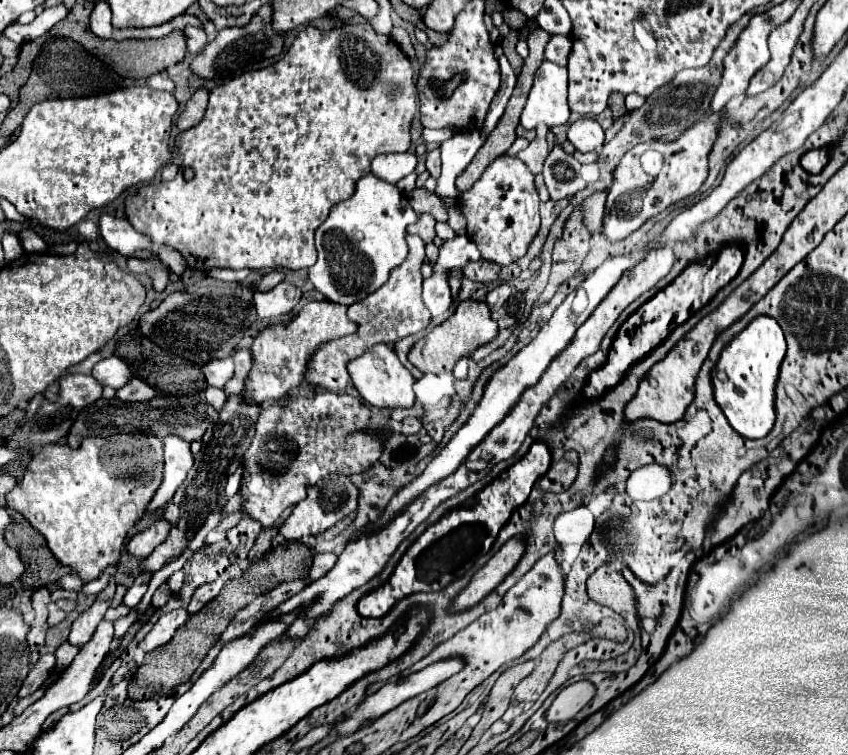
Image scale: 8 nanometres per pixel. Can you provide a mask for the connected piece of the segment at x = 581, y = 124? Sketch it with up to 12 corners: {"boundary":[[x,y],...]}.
{"boundary":[[577,119],[569,141],[581,153],[599,151],[605,133],[595,119]]}

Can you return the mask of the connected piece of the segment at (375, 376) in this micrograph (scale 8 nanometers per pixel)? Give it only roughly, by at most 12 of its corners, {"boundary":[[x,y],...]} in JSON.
{"boundary":[[389,345],[349,363],[353,385],[379,409],[413,407],[415,377]]}

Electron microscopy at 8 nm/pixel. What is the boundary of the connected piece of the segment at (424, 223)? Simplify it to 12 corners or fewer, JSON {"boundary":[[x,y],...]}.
{"boundary":[[421,215],[407,227],[409,235],[419,235],[425,243],[435,239],[435,217]]}

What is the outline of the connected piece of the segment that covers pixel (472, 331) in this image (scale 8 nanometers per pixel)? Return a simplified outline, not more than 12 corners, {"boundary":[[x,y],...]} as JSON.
{"boundary":[[485,301],[455,313],[409,353],[421,373],[449,373],[497,337]]}

